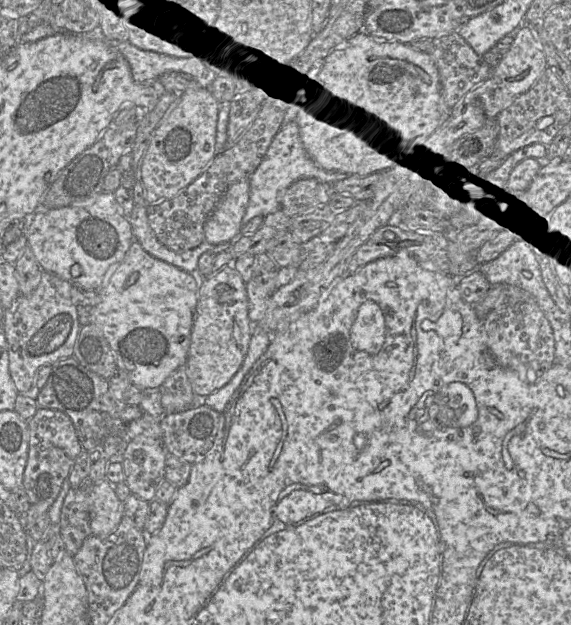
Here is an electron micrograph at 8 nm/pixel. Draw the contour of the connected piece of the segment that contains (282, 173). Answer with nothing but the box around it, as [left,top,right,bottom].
[242,119,348,225]

